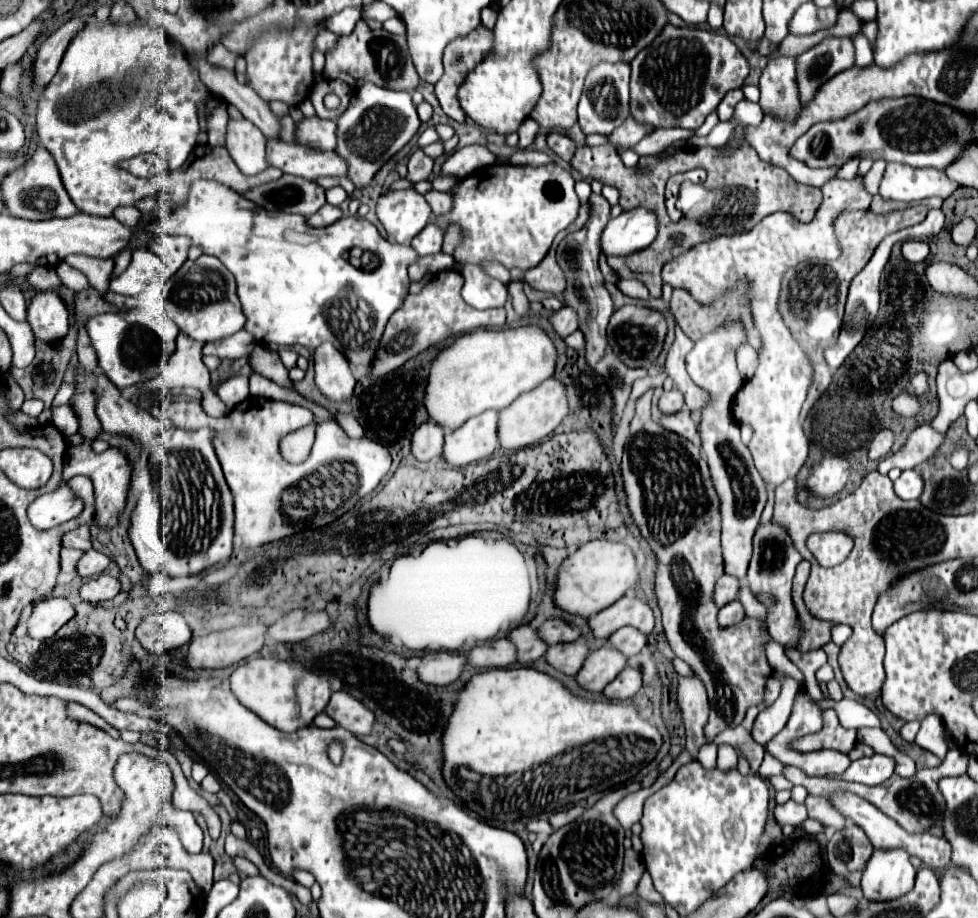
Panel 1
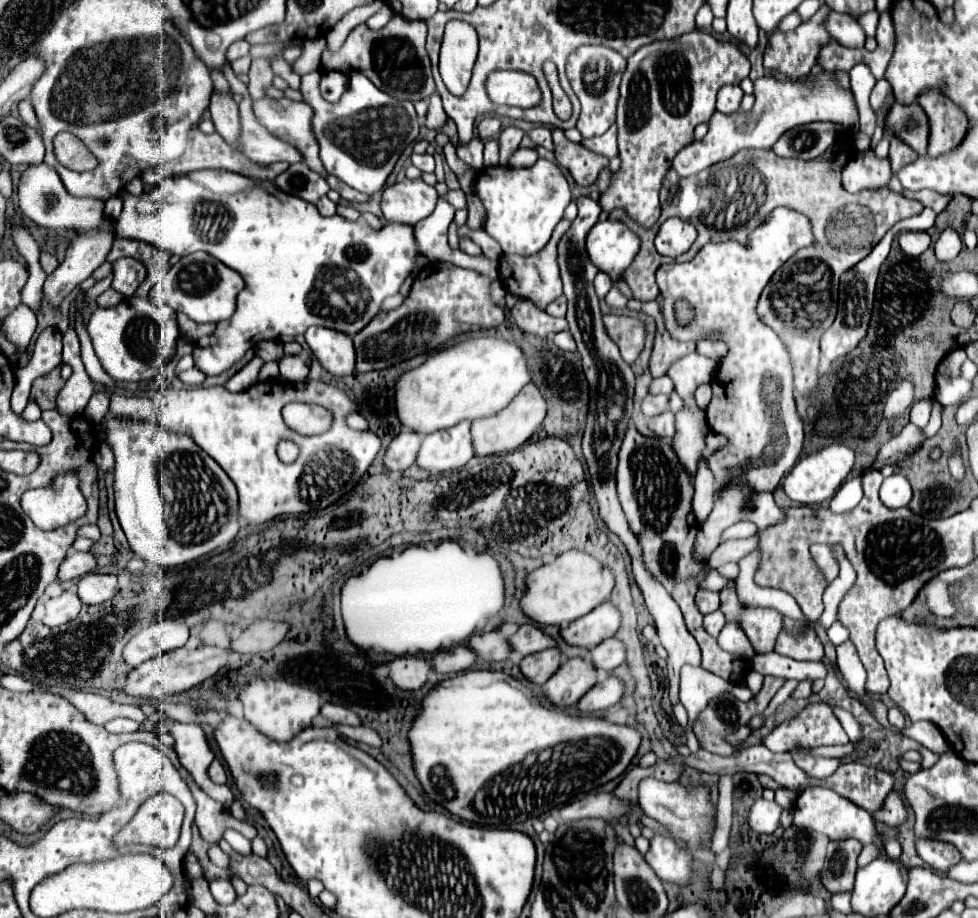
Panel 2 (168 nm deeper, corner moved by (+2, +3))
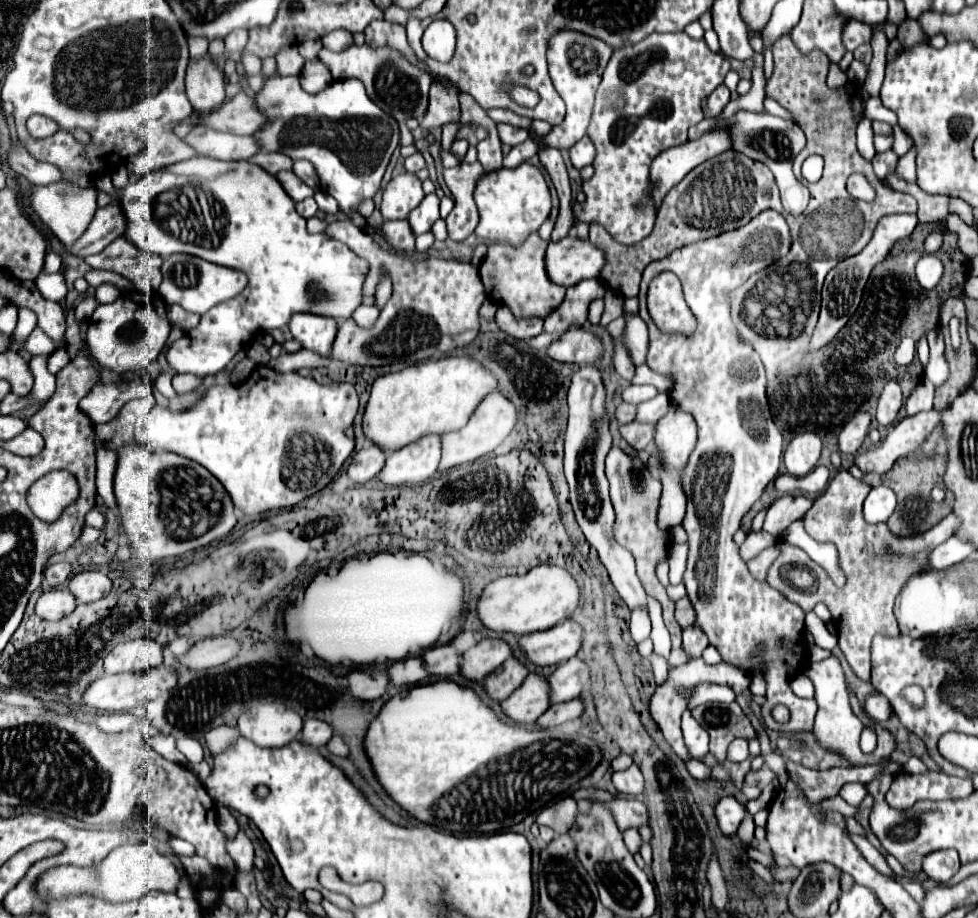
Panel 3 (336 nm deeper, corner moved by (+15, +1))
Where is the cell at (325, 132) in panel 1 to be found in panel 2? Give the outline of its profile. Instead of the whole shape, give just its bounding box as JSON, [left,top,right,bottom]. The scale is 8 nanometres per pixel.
[254,97,318,171]

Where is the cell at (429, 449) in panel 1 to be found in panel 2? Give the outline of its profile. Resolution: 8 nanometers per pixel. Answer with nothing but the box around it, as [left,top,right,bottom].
[384,429,422,473]

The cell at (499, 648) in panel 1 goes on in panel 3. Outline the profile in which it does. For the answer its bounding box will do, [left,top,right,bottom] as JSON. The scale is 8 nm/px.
[387,657,427,685]

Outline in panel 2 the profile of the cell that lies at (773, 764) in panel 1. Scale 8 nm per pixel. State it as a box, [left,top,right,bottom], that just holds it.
[762,703,848,753]

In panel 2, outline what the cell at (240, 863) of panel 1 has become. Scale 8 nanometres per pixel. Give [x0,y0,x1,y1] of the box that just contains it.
[208,845,230,869]

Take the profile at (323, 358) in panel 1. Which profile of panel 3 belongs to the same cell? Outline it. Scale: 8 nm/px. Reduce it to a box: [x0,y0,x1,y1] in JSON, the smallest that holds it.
[289,313,337,357]

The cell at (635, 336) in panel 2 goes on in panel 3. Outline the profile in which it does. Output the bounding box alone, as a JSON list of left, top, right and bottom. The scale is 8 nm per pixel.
[547,327,603,365]

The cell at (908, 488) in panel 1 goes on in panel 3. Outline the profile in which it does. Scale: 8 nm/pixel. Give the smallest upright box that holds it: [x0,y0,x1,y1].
[863,487,895,523]

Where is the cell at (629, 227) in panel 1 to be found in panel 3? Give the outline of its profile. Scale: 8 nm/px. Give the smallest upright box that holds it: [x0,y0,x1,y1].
[545,237,603,287]

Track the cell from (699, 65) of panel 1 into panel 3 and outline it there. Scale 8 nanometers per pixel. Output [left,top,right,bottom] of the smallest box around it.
[573,33,729,245]

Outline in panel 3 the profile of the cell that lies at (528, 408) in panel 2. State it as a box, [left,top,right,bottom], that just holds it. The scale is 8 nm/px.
[439,393,517,471]

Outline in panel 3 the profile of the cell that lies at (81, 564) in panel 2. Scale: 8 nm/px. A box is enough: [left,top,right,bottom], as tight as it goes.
[45,563,71,587]

